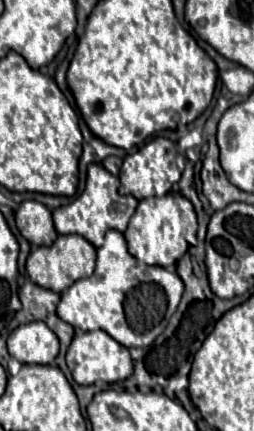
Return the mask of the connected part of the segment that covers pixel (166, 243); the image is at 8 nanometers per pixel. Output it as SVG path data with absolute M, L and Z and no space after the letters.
M168 192L162 198L144 198L138 202L138 208L124 232L126 242L128 242L128 250L134 258L146 262L146 264L154 264L154 266L172 266L176 264L188 250L188 242L186 242L186 228L188 222L186 218L192 216L194 208L192 204L178 192Z

